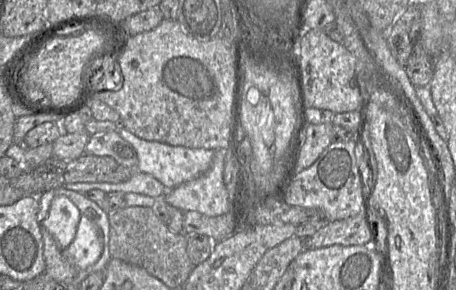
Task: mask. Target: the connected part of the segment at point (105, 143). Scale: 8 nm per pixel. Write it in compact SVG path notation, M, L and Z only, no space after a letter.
M118 131L90 135L84 154L109 156L124 167L137 169L136 151L129 142L120 136Z

